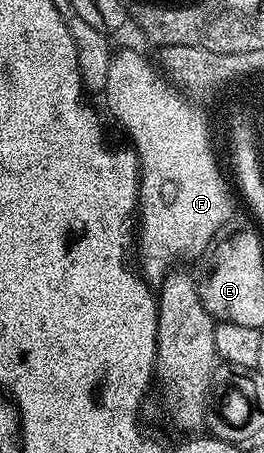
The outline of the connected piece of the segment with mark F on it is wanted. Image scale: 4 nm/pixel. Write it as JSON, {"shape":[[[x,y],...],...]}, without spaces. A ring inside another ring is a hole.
{"shape":[[[123,48],[120,52],[118,49],[109,62],[107,88],[111,92],[111,112],[119,119],[120,126],[131,135],[133,151],[139,156],[138,267],[148,281],[159,282],[176,265],[174,263],[179,256],[175,252],[206,253],[212,247],[213,241],[224,231],[223,223],[231,216],[231,196],[219,173],[219,164],[211,153],[211,140],[207,137],[208,121],[192,117],[174,96],[158,89],[154,76],[143,64],[142,54],[142,51],[131,48]]]}

